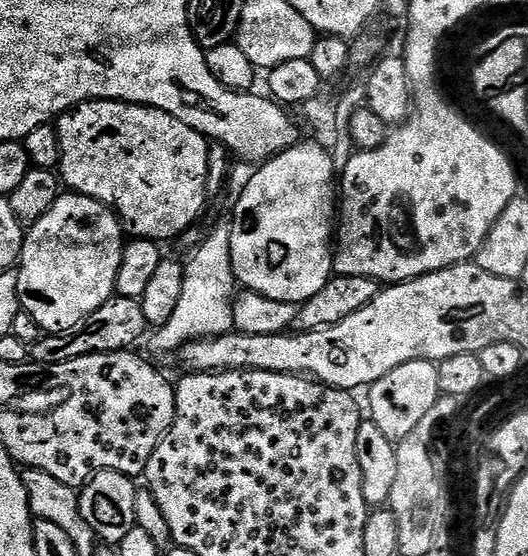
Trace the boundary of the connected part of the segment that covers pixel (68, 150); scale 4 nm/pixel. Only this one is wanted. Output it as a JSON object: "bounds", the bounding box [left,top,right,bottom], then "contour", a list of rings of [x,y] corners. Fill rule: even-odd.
{"bounds":[57,100,209,244],"contour":[[[92,100],[82,102],[80,106],[74,106],[72,110],[66,110],[57,119],[57,133],[59,136],[59,164],[57,173],[62,185],[68,191],[84,194],[93,200],[102,202],[108,210],[115,211],[120,222],[123,224],[124,231],[131,238],[148,238],[151,242],[166,244],[170,238],[178,239],[188,228],[196,225],[200,221],[199,217],[203,214],[203,205],[209,201],[207,193],[207,173],[209,172],[209,145],[208,139],[197,133],[189,124],[169,116],[169,112],[161,112],[152,106],[141,106],[134,102],[117,102],[114,100]]]}

